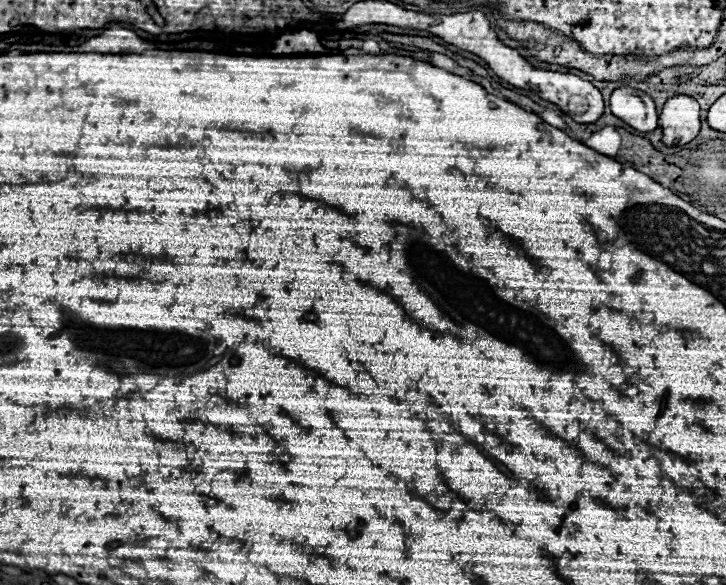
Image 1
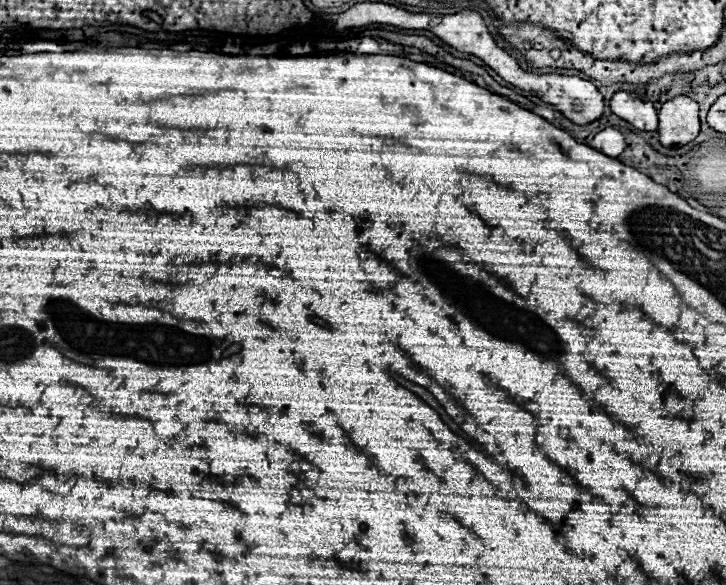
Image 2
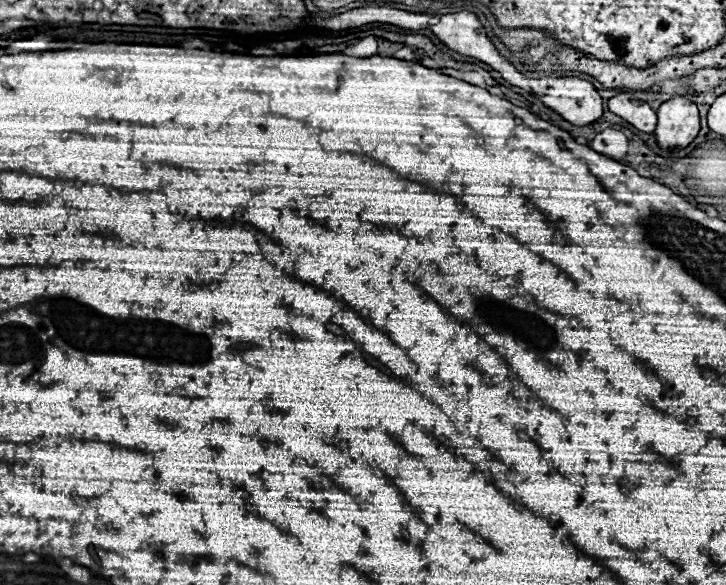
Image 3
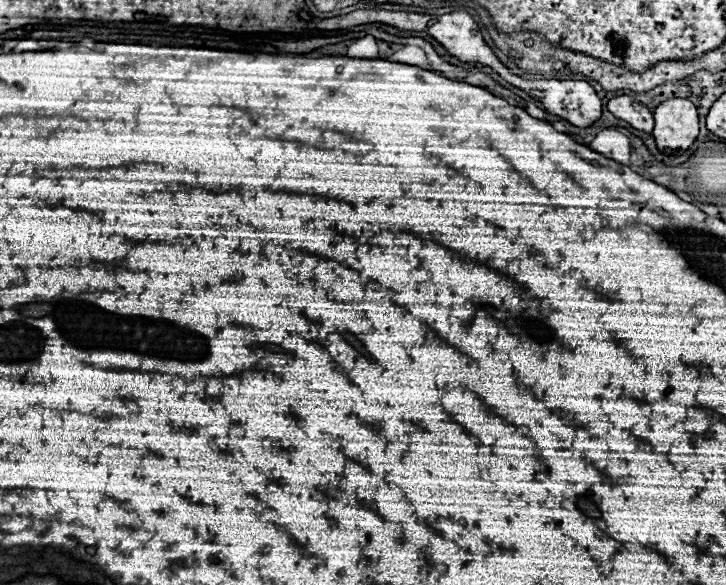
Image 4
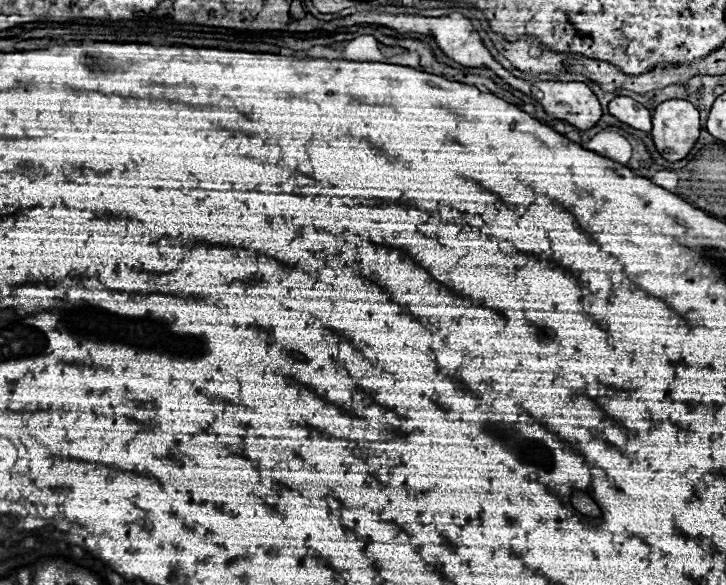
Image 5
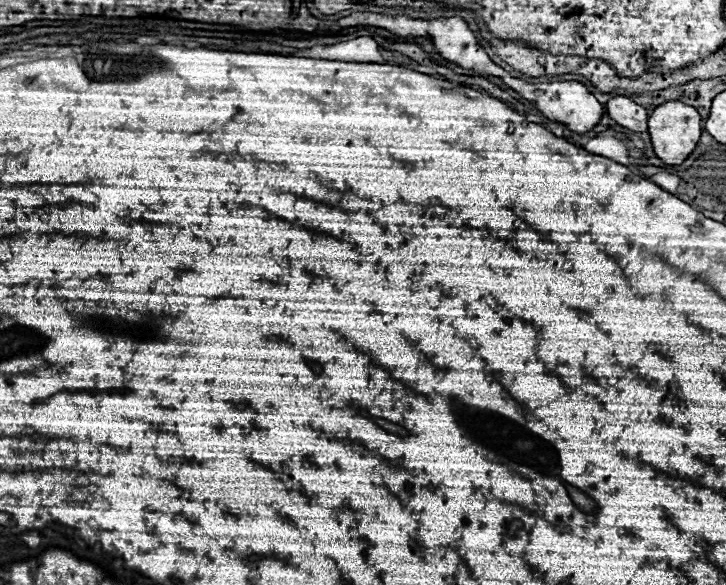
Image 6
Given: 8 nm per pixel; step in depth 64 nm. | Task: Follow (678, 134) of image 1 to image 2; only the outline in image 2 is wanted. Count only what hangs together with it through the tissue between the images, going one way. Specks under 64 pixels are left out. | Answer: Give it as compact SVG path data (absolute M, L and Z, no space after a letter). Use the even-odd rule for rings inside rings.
M676 96L658 112L658 132L662 146L684 146L700 132L698 104L688 96Z

